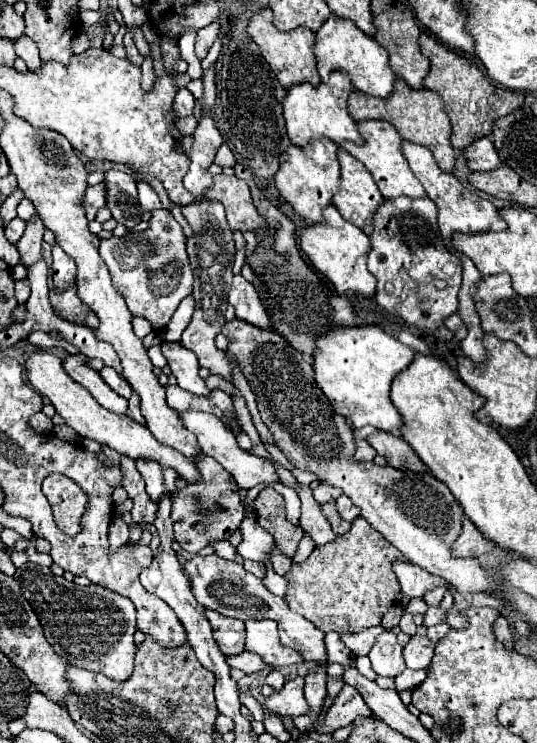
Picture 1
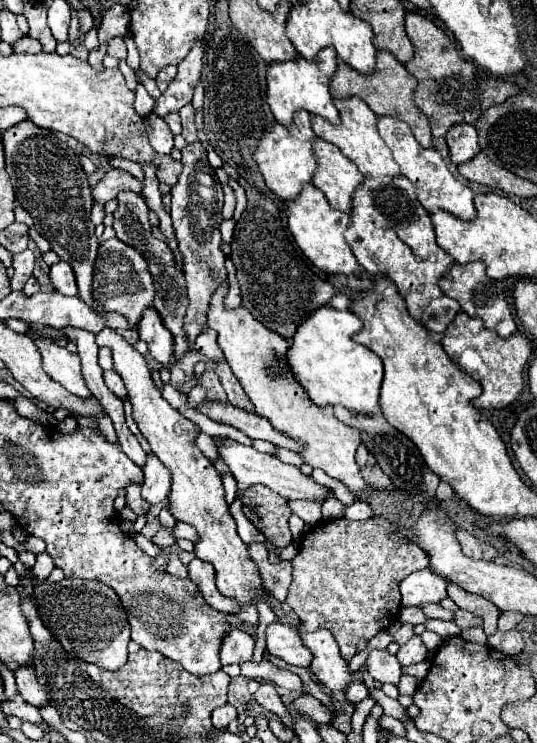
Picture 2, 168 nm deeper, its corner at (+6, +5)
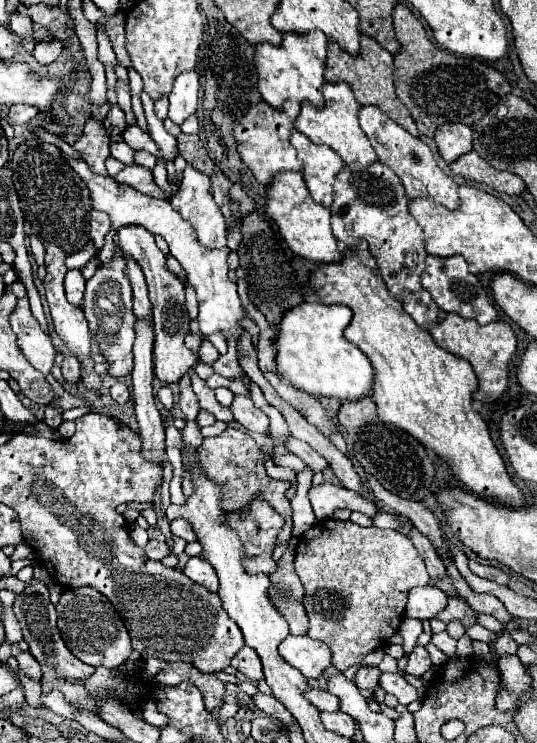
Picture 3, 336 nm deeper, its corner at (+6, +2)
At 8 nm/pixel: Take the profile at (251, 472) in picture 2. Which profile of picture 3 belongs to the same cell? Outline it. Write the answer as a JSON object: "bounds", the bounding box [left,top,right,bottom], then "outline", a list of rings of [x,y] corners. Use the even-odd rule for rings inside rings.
{"bounds":[309,484,381,520],"outline":[[[331,484],[311,486],[309,498],[311,498],[311,504],[313,504],[317,520],[333,518],[333,512],[337,508],[357,510],[357,512],[369,516],[369,518],[377,516],[381,512],[375,502],[367,500],[359,492],[353,492],[353,490],[347,490],[347,488],[341,488],[341,486],[331,486]]]}

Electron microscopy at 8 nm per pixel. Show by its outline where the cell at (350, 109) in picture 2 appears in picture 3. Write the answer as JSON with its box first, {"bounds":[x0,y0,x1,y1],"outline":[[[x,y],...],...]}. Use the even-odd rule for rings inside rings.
{"bounds":[295,82,377,164],"outline":[[[325,82],[323,84],[323,96],[325,104],[323,108],[317,108],[309,102],[301,102],[301,112],[295,120],[295,128],[305,134],[313,144],[325,144],[333,152],[337,152],[345,164],[351,162],[361,162],[361,164],[371,164],[377,160],[377,154],[373,152],[373,146],[369,144],[365,132],[361,132],[361,126],[357,124],[357,112],[359,104],[349,88],[349,84],[343,82]]]}

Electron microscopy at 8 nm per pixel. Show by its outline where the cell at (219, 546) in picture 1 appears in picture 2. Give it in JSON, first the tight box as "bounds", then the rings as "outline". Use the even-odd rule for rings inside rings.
{"bounds":[175,523,199,543],"outline":[[[177,523],[177,525],[175,525],[175,537],[189,539],[189,541],[193,541],[193,543],[197,543],[197,539],[199,539],[195,527],[191,527],[191,525],[187,525],[187,523]]]}

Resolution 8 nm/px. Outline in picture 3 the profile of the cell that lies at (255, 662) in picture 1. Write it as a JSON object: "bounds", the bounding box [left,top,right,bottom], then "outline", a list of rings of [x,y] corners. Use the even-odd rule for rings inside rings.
{"bounds":[307,688,339,712],"outline":[[[311,688],[307,692],[307,700],[317,706],[319,710],[325,710],[325,712],[339,712],[339,698],[333,696],[331,692],[327,690],[315,690]]]}

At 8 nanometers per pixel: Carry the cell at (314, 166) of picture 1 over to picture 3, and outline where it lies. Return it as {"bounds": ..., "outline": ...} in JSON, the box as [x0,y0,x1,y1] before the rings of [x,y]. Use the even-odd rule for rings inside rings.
{"bounds":[233,100,301,186],"outline":[[[289,100],[281,110],[271,108],[267,102],[257,102],[247,108],[247,112],[233,124],[233,138],[237,140],[237,152],[241,160],[249,166],[257,182],[267,186],[277,172],[301,170],[301,160],[295,148],[289,144],[289,134],[293,132],[295,118],[299,114],[299,102]]]}

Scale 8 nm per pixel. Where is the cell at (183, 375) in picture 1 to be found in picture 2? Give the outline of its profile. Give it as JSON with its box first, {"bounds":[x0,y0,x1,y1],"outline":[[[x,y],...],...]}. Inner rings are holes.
{"bounds":[139,309,175,367],"outline":[[[147,309],[145,317],[139,321],[139,339],[149,345],[149,353],[163,365],[169,367],[175,363],[175,343],[171,331],[163,325],[159,313],[155,309]]]}

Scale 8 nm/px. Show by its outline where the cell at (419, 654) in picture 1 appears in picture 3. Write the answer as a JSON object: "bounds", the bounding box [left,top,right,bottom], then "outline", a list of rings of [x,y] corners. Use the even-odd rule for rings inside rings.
{"bounds":[405,646,433,678],"outline":[[[415,646],[413,652],[409,654],[409,662],[407,662],[405,672],[407,672],[407,674],[413,674],[413,676],[417,676],[417,678],[421,678],[431,666],[433,666],[433,664],[431,664],[431,658],[429,658],[427,650],[425,650],[423,646]]]}

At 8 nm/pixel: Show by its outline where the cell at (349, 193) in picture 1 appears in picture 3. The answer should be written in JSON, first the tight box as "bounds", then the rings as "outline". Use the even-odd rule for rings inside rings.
{"bounds":[289,130,345,208],"outline":[[[297,130],[291,132],[289,142],[297,148],[297,156],[303,162],[303,180],[311,190],[311,198],[329,208],[333,202],[333,176],[345,166],[343,160],[329,146],[315,146]]]}

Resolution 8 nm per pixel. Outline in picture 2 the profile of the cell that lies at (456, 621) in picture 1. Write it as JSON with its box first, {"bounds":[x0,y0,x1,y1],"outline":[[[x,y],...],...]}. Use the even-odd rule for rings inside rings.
{"bounds":[461,627,487,643],"outline":[[[467,627],[467,629],[461,629],[461,637],[469,639],[469,641],[477,641],[477,643],[487,643],[487,635],[483,633],[481,627]]]}

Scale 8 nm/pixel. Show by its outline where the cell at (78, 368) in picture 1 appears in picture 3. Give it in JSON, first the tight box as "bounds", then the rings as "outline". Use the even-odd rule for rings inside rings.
{"bounds":[11,298,55,374],"outline":[[[27,298],[17,300],[17,306],[11,312],[11,330],[15,332],[19,348],[31,366],[49,374],[55,360],[55,348],[51,344],[51,336],[41,330],[37,318],[31,314]]]}

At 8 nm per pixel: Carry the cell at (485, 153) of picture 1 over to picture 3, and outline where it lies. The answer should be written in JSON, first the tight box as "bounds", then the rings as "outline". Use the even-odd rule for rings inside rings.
{"bounds":[435,124,473,164],"outline":[[[443,124],[435,132],[435,144],[441,154],[441,158],[449,164],[461,154],[467,154],[473,150],[473,130],[465,124]]]}

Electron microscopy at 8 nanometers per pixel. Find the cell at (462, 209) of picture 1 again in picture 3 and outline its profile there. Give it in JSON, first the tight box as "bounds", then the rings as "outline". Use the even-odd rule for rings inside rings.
{"bounds":[359,106,459,208],"outline":[[[361,106],[359,110],[359,126],[367,134],[371,146],[375,148],[379,160],[387,164],[401,180],[405,192],[409,198],[421,198],[421,196],[431,196],[437,204],[443,204],[447,208],[457,208],[459,196],[457,196],[457,184],[437,166],[433,160],[433,154],[425,142],[409,134],[405,128],[389,120],[377,106]]]}

